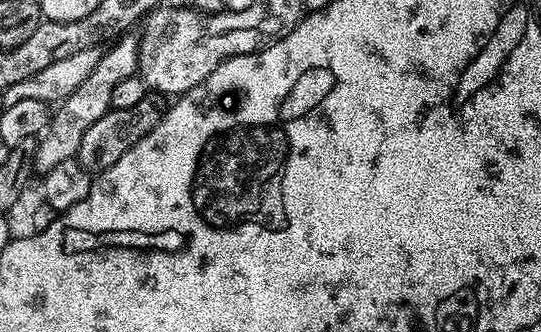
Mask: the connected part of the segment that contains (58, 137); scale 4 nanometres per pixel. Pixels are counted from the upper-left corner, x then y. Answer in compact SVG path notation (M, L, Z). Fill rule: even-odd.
M127 37L118 40L115 46L106 56L98 60L96 69L75 91L71 97L67 97L54 114L49 130L40 136L37 147L37 167L41 173L49 172L57 165L63 165L63 161L74 158L80 152L83 139L89 129L101 117L111 110L111 93L115 93L115 85L123 81L123 77L131 77L139 71L139 43L136 38Z

